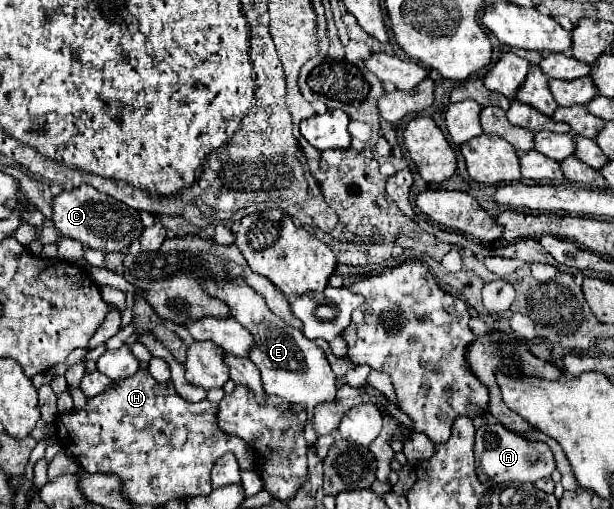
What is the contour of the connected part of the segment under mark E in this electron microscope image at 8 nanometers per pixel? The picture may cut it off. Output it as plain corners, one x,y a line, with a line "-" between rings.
204,279
204,289
224,301
230,307
230,317
236,319
240,325
244,325
252,337
254,347
250,349
252,363
260,369
262,387
270,395
278,395
282,399
288,399
294,405
306,405
308,421
304,425
304,438
308,444
315,444
318,437
312,427
312,409
318,403
330,401
336,395
336,375
330,369
330,363
324,355
324,351
310,339
306,339
296,327
288,325
280,317
276,317
264,303
264,297
256,293
244,279
228,279
228,281
214,281

